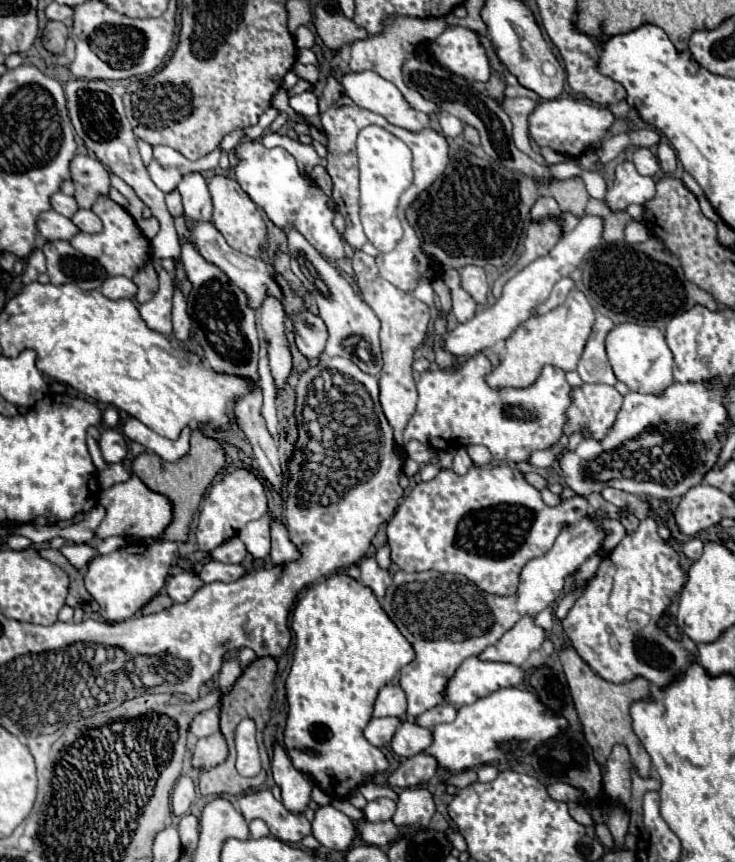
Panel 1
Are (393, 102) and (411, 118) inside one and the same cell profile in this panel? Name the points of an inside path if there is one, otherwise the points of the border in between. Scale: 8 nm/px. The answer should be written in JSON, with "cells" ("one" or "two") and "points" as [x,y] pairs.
{"cells":"one","points":[[400,112]]}

